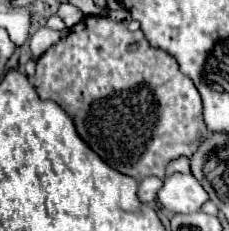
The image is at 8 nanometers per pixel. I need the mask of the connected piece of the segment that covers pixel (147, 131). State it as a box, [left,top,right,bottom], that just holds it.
[34,17,208,179]

